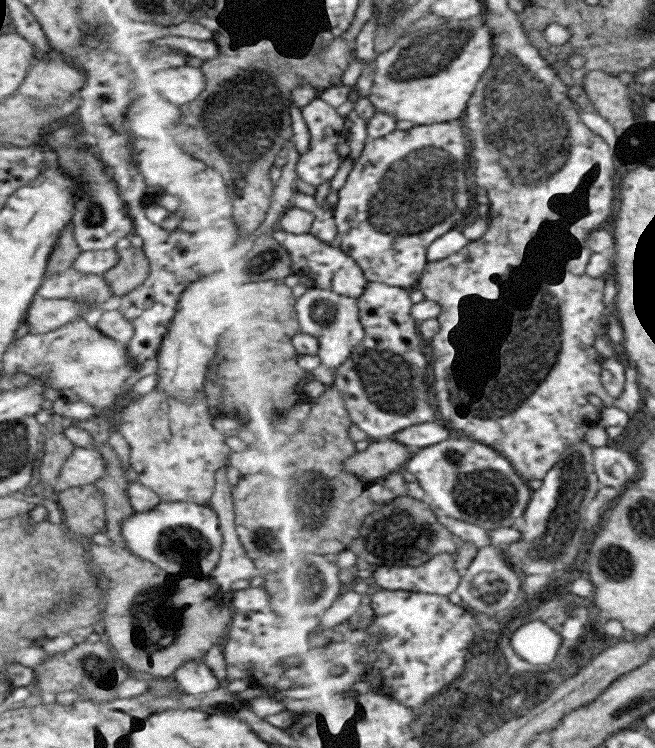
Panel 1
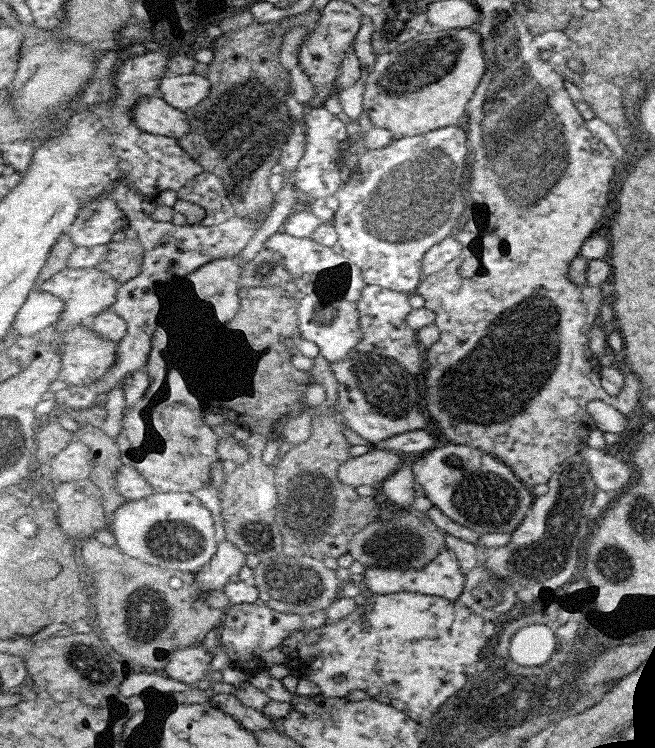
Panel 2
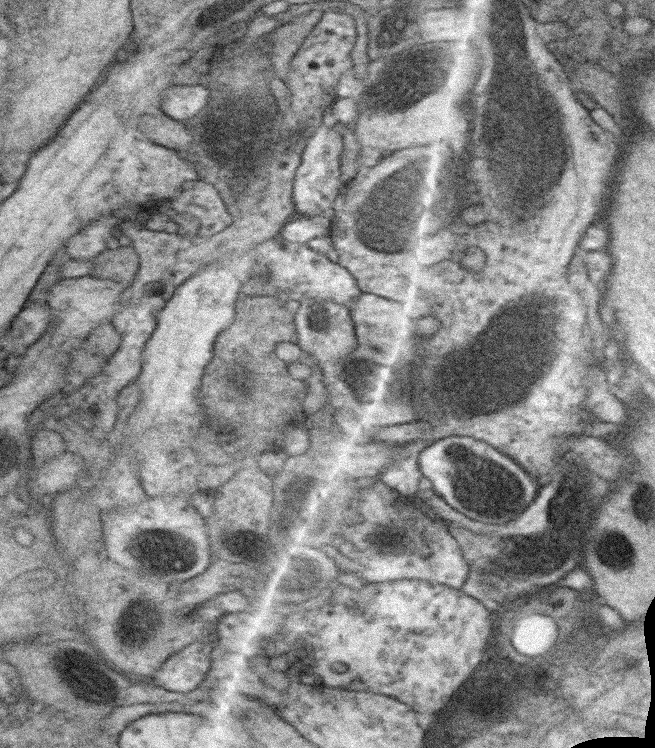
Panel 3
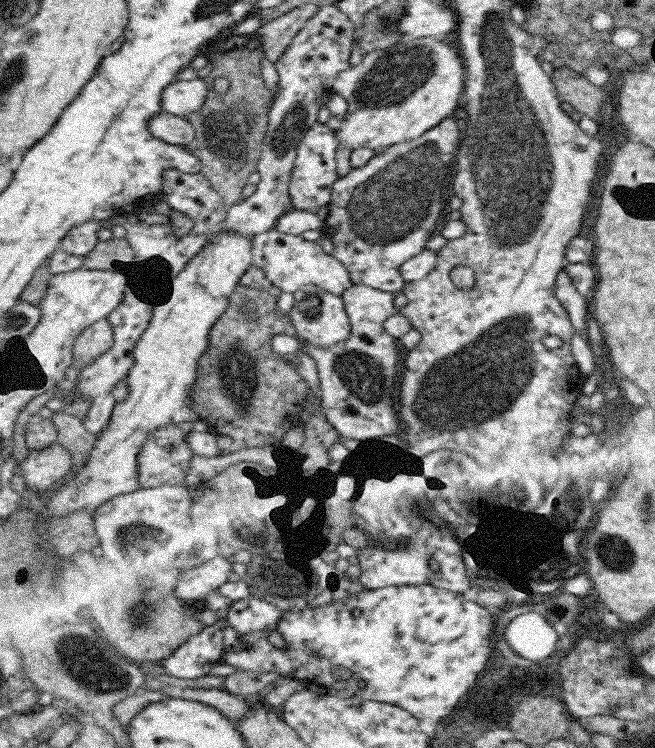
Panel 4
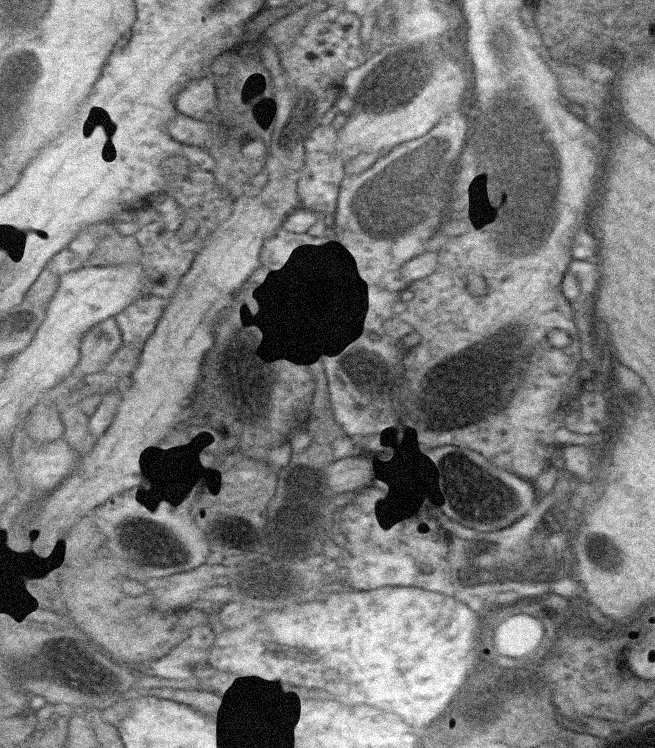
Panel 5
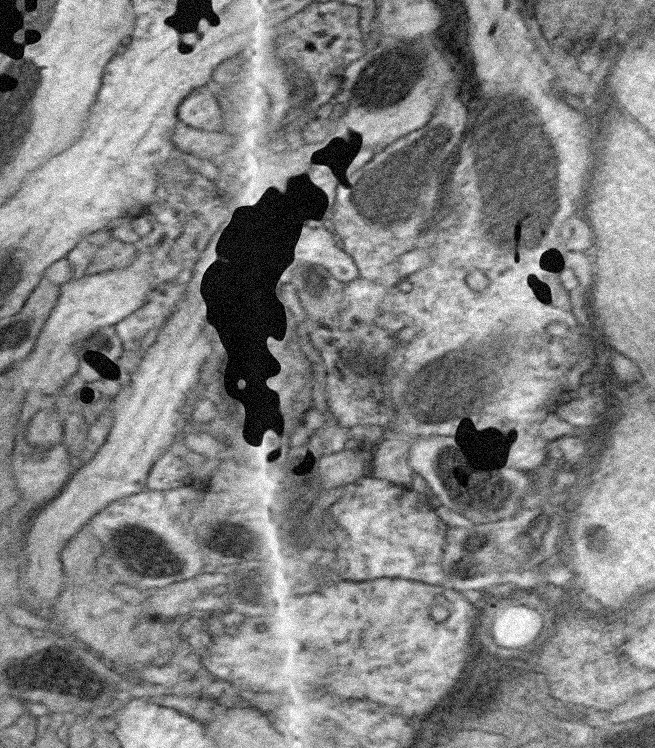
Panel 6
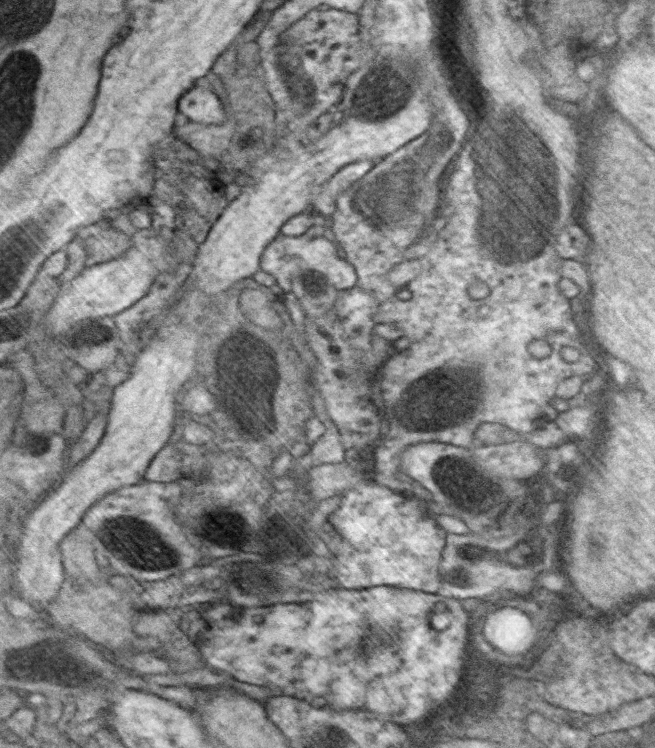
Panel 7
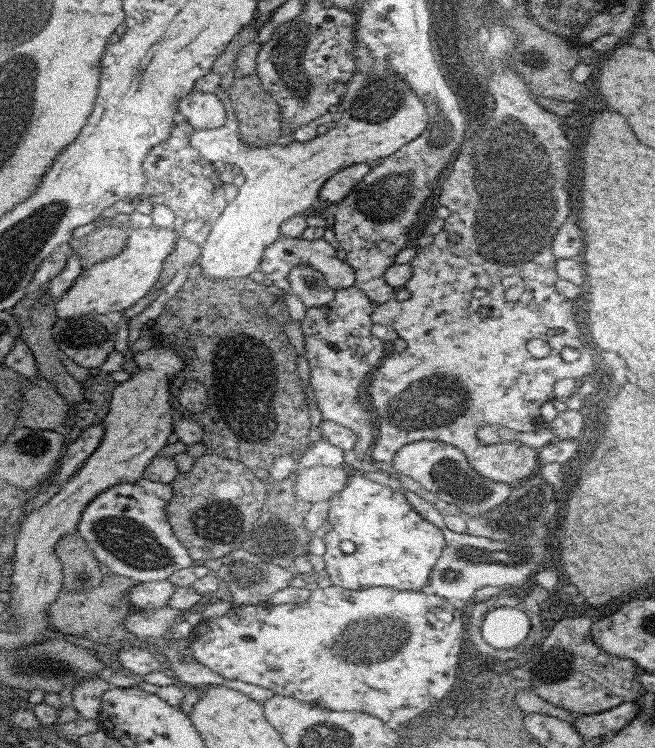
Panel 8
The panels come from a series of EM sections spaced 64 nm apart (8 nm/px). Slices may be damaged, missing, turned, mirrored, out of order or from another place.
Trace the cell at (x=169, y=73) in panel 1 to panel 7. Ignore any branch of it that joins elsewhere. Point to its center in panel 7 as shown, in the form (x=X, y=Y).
(x=202, y=105)

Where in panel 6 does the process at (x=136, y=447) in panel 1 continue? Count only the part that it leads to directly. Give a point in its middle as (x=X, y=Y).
(x=172, y=471)

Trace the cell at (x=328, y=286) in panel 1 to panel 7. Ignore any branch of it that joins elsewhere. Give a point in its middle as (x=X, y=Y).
(x=288, y=255)

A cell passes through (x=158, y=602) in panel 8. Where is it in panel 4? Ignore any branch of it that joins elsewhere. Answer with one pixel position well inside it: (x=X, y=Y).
(x=195, y=585)

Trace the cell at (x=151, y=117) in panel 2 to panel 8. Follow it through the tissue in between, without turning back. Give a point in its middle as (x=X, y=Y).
(x=382, y=113)

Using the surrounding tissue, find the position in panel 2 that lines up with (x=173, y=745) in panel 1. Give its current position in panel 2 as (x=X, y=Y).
(x=171, y=739)

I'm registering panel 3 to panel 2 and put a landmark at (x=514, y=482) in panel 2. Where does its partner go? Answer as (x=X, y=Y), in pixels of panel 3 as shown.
(x=517, y=473)

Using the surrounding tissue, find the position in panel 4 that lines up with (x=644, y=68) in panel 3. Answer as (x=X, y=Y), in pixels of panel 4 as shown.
(x=633, y=79)

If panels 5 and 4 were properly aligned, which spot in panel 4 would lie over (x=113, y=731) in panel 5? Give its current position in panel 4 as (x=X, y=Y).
(x=121, y=729)

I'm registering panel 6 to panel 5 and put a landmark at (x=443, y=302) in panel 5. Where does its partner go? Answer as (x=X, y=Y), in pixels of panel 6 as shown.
(x=443, y=294)

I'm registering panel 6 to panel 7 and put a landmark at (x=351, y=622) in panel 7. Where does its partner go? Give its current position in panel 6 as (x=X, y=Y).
(x=350, y=614)

